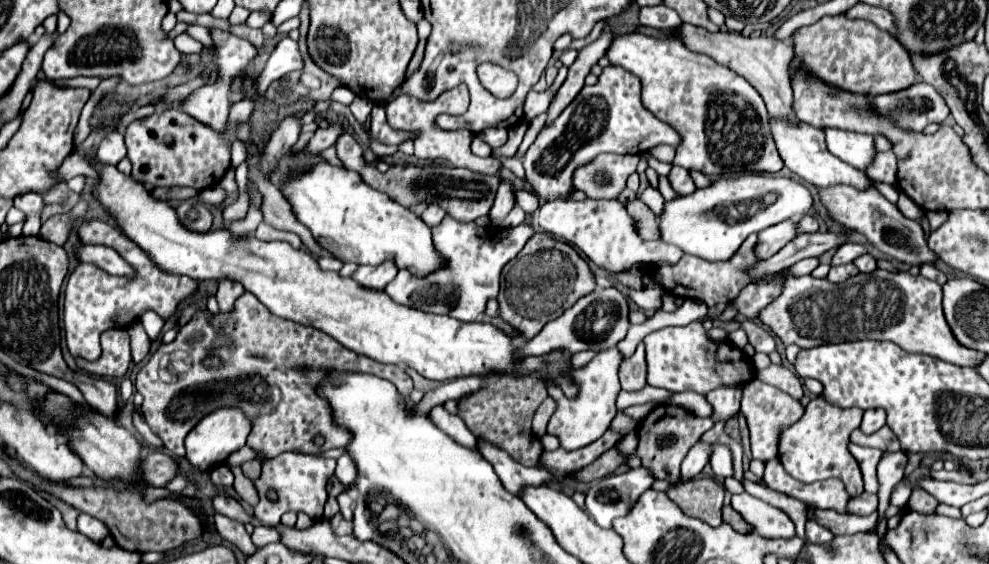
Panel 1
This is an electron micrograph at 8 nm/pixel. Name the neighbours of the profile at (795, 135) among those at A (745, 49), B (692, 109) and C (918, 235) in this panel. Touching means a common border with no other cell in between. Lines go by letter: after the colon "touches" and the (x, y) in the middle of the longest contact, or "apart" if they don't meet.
A: touches (785, 119)
B: touches (771, 132)
C: touches (846, 184)

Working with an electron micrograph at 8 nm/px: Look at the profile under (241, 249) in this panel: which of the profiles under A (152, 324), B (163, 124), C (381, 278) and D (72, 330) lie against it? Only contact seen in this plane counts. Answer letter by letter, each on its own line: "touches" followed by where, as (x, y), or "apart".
A: apart
B: touches (135, 179)
C: touches (364, 286)
D: touches (154, 261)

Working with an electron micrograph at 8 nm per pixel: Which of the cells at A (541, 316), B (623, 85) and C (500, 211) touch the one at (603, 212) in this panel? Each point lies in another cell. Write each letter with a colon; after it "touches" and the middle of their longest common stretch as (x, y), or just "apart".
A: touches (566, 242)
B: touches (558, 199)
C: apart

